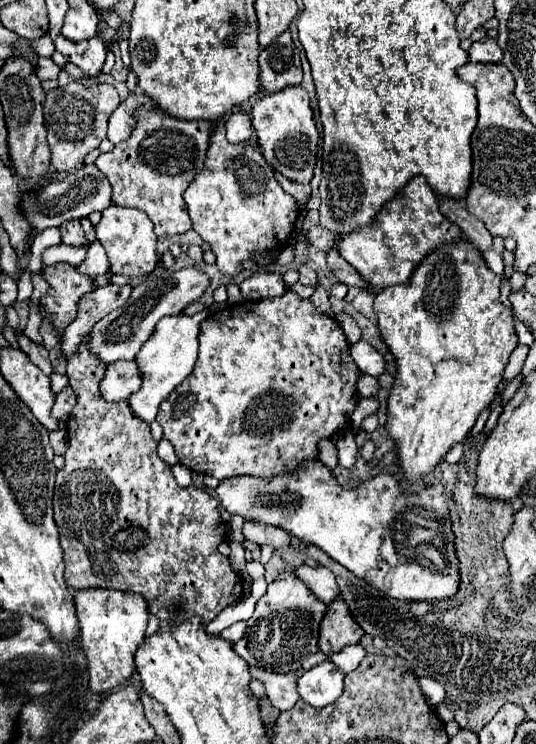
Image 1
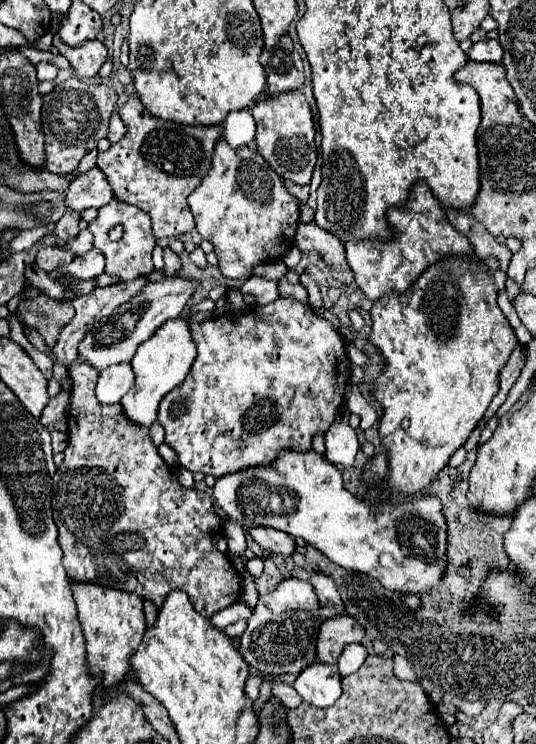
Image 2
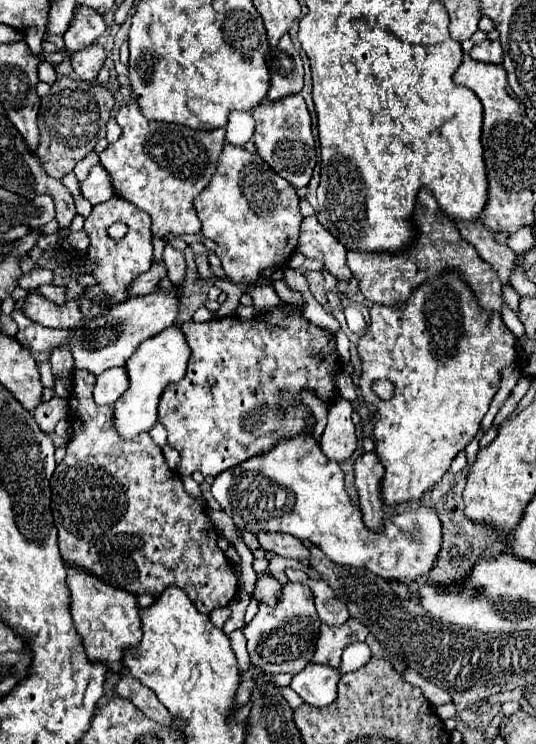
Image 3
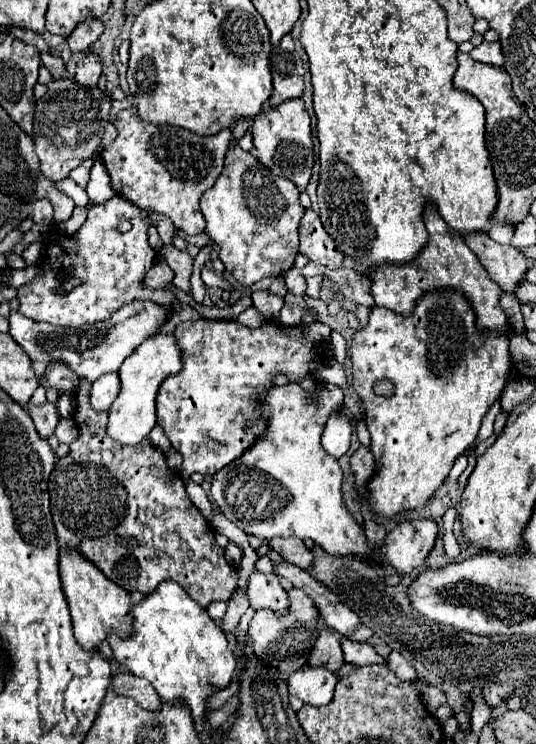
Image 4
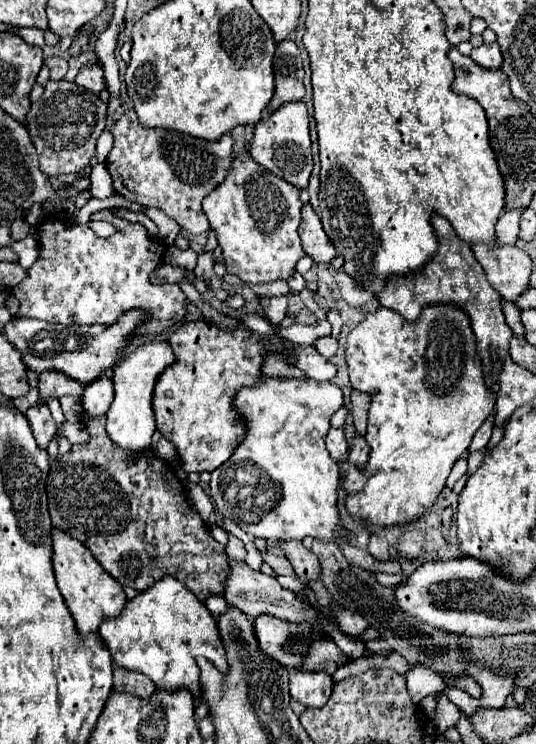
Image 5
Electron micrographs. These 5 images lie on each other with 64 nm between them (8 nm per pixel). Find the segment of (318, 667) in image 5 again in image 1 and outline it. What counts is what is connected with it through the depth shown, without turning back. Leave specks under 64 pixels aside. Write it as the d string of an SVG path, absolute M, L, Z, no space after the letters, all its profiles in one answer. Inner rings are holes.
M336 598L336 602L328 608L320 624L320 640L318 640L320 650L326 656L332 656L340 652L344 646L358 644L362 636L364 630L352 618L348 606L342 602L342 598Z

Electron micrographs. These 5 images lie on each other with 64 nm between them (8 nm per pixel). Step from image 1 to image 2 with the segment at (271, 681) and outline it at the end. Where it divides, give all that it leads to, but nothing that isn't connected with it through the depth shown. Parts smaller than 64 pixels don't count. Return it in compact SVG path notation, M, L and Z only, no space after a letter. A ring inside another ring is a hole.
M274 684L272 686L272 694L278 698L278 700L282 700L282 704L286 706L286 708L296 708L296 706L300 706L302 704L302 698L298 696L298 692L292 688L292 686L288 686L288 684Z

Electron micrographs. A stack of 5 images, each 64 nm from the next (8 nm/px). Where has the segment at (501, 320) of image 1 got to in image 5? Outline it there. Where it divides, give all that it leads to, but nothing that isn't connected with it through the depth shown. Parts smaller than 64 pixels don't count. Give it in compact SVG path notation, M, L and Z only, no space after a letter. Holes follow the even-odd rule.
M430 306L424 308L422 318L416 320L416 324L404 320L402 316L398 316L394 310L388 308L378 308L376 314L368 314L366 320L362 324L358 324L350 334L348 334L348 344L346 344L346 362L350 366L350 382L352 388L360 390L360 392L372 392L372 402L370 402L370 412L368 412L368 430L366 430L366 442L370 446L370 458L364 466L356 466L350 462L340 462L340 474L342 474L342 488L346 492L344 498L344 506L348 510L350 516L360 518L362 522L368 522L372 526L380 526L380 528L394 528L394 526L402 526L406 522L418 520L422 518L432 504L436 502L438 494L442 492L446 478L454 466L454 462L458 458L464 456L474 432L484 424L484 420L490 416L492 408L494 408L494 394L492 390L488 390L488 386L484 384L484 374L482 374L482 362L476 354L476 340L468 322L468 316L454 308L454 306Z

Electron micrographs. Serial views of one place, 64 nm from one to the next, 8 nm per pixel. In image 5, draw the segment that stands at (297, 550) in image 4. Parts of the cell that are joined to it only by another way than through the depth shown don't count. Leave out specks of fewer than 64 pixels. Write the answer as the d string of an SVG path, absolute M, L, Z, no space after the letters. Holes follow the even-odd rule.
M282 542L280 548L284 550L286 558L294 566L296 578L306 580L306 582L314 582L320 578L322 570L320 570L320 562L318 562L316 554L308 548L304 548L302 542Z

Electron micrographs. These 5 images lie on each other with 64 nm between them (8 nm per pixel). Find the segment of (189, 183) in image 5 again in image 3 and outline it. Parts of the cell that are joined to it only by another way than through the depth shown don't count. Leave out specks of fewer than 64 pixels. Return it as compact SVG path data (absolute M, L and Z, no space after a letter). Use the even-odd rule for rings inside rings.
M136 102L124 104L116 112L122 134L100 152L100 164L112 178L114 192L152 216L152 232L160 238L170 234L198 234L202 224L194 208L194 198L210 184L218 158L226 142L226 128L212 132L190 130L180 124L146 120Z

